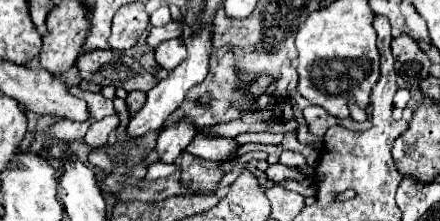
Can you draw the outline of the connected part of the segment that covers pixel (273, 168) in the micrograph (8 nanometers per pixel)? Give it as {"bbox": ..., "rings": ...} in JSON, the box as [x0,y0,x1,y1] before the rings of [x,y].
{"bbox":[266,163,310,183],"rings":[[[276,163],[276,165],[270,165],[266,169],[266,175],[274,181],[274,183],[282,183],[286,179],[294,179],[294,181],[306,181],[310,179],[310,175],[306,175],[304,171],[300,171],[298,167],[286,167],[282,163]]]}

